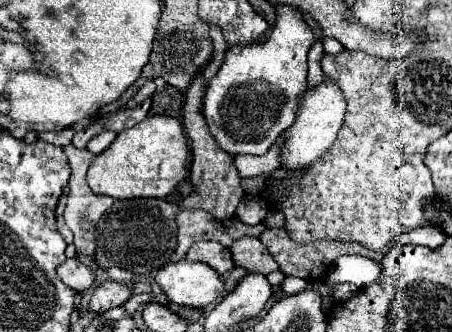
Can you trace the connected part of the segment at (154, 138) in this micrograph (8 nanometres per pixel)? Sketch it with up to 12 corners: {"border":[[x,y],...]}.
{"border":[[153,115],[97,155],[93,193],[167,197],[189,171],[183,125]]}

